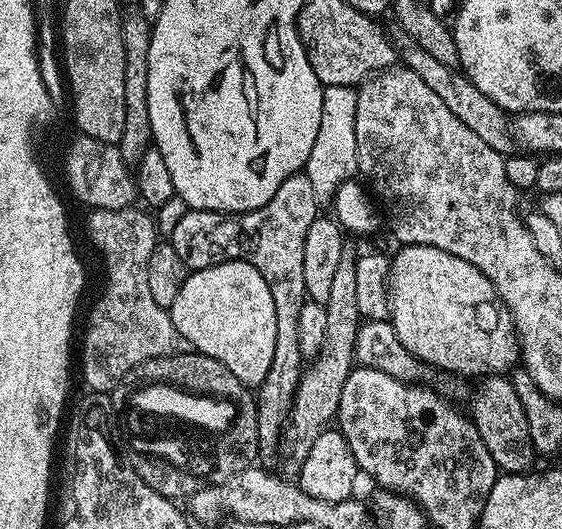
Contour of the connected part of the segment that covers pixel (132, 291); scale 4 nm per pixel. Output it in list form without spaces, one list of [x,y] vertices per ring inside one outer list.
[[[137,208],[95,209],[88,214],[89,237],[105,260],[105,294],[89,313],[85,346],[81,349],[81,369],[93,389],[111,388],[124,379],[131,367],[147,363],[147,359],[190,352],[169,310],[151,299],[147,263],[151,263],[151,251],[159,244],[159,234],[154,218],[144,208]]]

